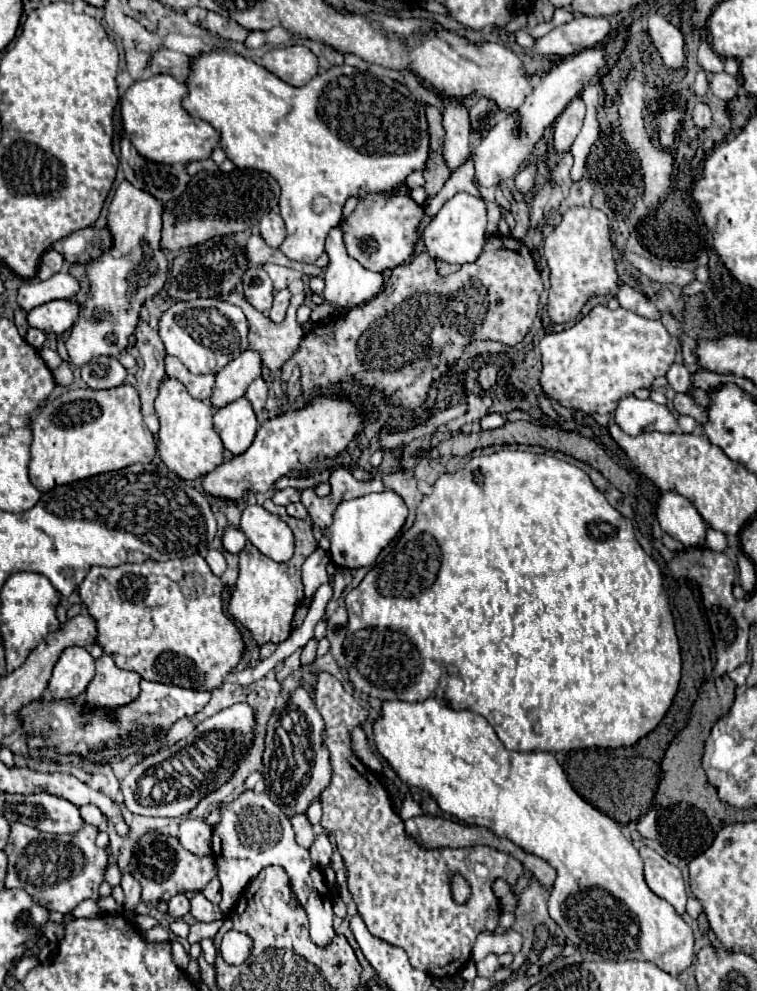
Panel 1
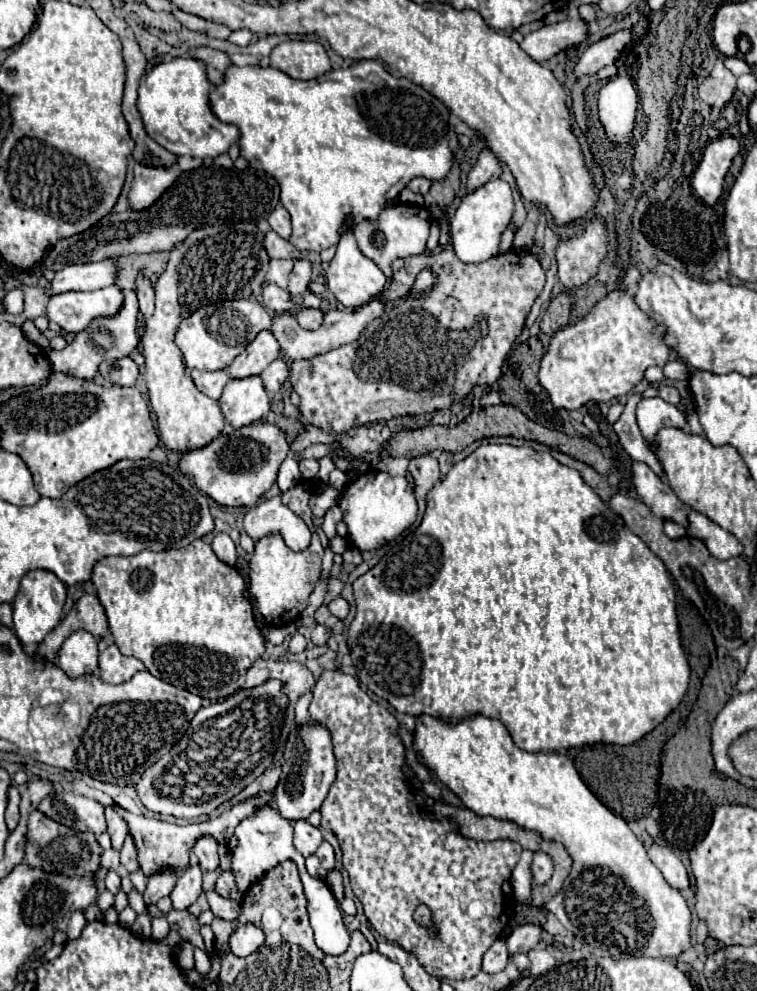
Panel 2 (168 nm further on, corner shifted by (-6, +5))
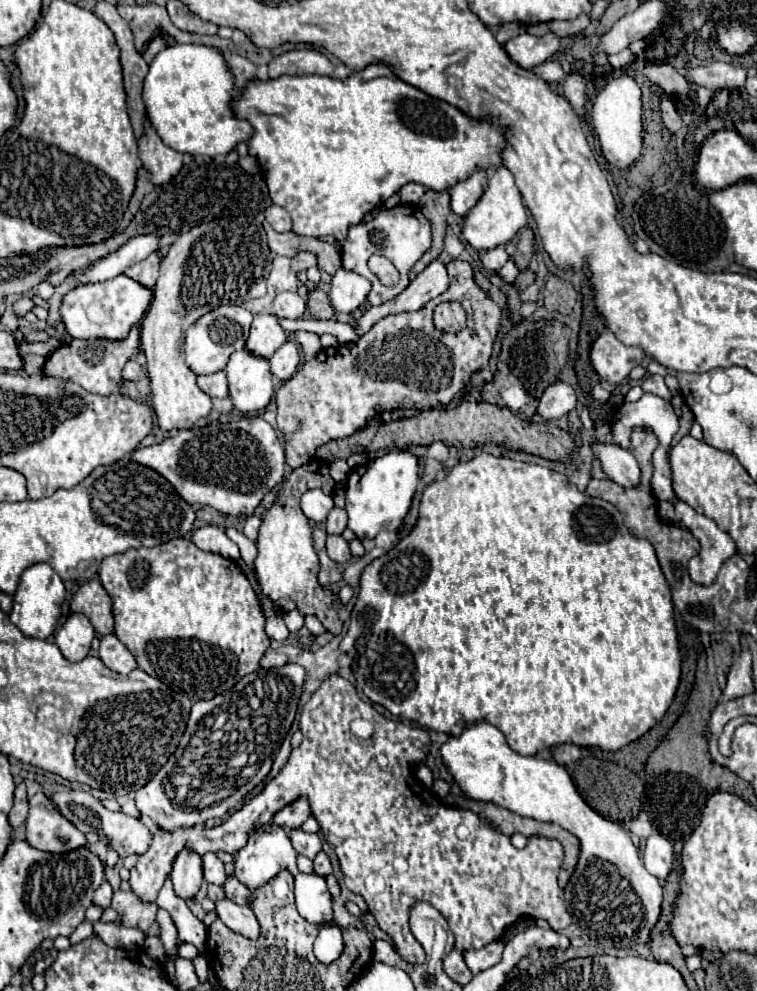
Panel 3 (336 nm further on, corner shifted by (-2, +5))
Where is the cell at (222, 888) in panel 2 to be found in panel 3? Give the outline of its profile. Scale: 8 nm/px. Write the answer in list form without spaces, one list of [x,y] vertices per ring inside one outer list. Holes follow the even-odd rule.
[[[228,876],[222,888],[224,888],[224,894],[226,894],[228,900],[232,900],[240,906],[250,904],[250,890],[242,882],[238,882],[234,876]]]

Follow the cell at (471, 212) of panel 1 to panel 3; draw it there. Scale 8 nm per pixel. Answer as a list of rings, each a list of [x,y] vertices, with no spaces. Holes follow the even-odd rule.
[[[498,166],[496,170],[492,170],[488,188],[484,190],[480,202],[464,216],[462,236],[476,252],[480,252],[480,250],[492,250],[496,246],[510,242],[516,236],[516,232],[524,226],[526,226],[526,208],[514,184],[514,176],[506,166]]]

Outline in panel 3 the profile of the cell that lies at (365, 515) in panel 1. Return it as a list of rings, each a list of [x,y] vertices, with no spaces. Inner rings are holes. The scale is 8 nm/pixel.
[[[408,450],[390,452],[382,458],[368,462],[366,466],[354,468],[346,482],[346,512],[348,528],[358,540],[372,540],[378,532],[394,532],[404,522],[412,496],[418,484],[418,460]]]

